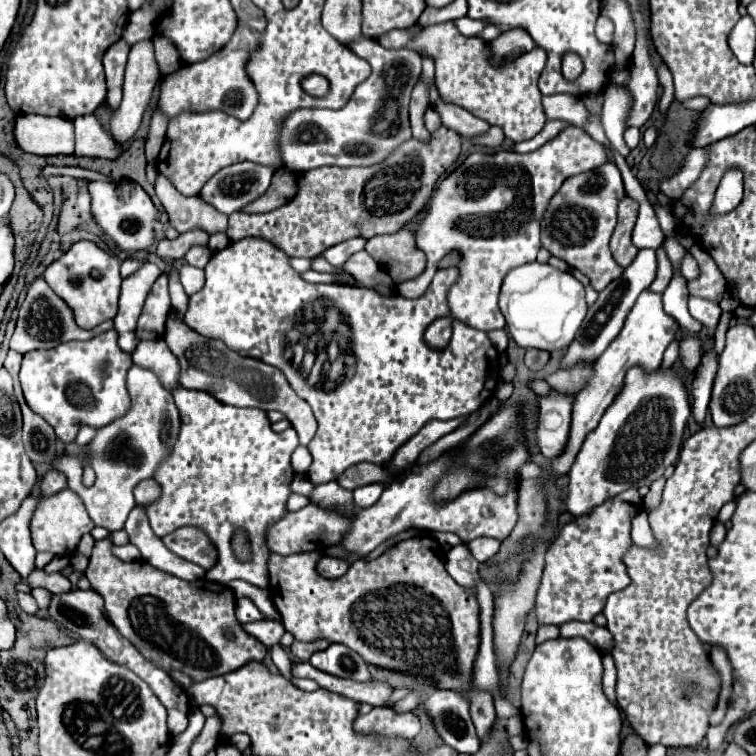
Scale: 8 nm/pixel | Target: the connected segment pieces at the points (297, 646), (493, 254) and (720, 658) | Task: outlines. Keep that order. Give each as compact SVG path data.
M319 640L319 642L293 642L291 644L291 654L297 658L297 660L303 660L307 662L311 658L311 654L319 652L319 650L325 650L329 646L327 640Z
M569 126L559 138L531 154L501 150L493 154L469 154L461 166L437 184L427 214L413 232L417 248L427 256L425 272L401 282L397 292L403 298L419 298L433 280L439 260L451 252L459 252L459 278L447 294L451 318L483 332L505 328L505 318L497 306L501 282L511 268L535 262L541 248L539 222L551 196L555 196L567 178L583 170L593 170L603 162L607 162L607 150L577 126Z
M713 648L711 650L711 662L715 666L715 670L719 672L721 676L721 688L719 688L719 700L717 700L717 706L711 714L711 724L719 724L721 718L725 716L725 710L727 710L727 702L729 702L729 696L731 696L731 684L733 684L733 678L731 678L731 666L729 666L729 660L725 656L723 650L719 648Z

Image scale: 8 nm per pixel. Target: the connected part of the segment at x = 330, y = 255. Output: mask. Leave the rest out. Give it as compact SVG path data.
M351 238L351 240L347 240L347 242L341 242L341 244L333 246L331 250L325 250L325 252L323 252L323 258L325 258L335 270L343 270L347 258L353 256L355 252L363 250L363 246L365 246L365 238Z

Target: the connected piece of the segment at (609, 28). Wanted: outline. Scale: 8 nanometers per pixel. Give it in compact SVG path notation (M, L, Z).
M599 16L597 26L595 26L595 36L603 44L611 44L613 42L613 22L611 22L611 18Z

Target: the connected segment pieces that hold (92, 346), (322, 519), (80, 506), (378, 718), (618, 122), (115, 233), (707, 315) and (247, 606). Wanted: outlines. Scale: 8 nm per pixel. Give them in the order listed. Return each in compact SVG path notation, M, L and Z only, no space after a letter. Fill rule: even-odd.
M109 330L87 342L63 342L63 344L55 346L53 350L27 352L23 356L19 380L21 380L23 394L25 394L29 408L33 412L37 412L39 416L43 416L53 426L57 438L67 444L67 448L65 448L67 454L77 454L83 448L77 444L69 444L69 442L75 440L81 424L87 424L91 428L103 428L129 410L131 402L129 402L125 378L127 378L127 370L131 368L131 364L133 364L131 354L123 352L117 344L117 332Z
M307 504L303 510L287 512L283 518L279 518L279 522L267 530L265 540L269 550L275 554L295 554L295 552L311 552L311 550L323 552L325 548L339 544L339 540L347 534L349 526L351 526L351 518Z
M69 488L61 490L59 494L53 494L51 498L41 496L37 502L37 508L31 516L31 538L37 552L51 552L55 556L71 556L77 550L77 544L83 534L91 532L95 524L91 522L83 500Z
M373 708L369 714L355 720L357 734L381 734L385 738L413 740L421 730L419 718L411 712L395 714L391 708Z
M611 84L611 86L605 88L603 98L605 98L605 104L603 104L601 120L603 120L605 134L607 134L609 142L611 142L611 146L623 158L627 158L629 148L627 148L625 140L623 140L623 132L625 132L627 114L631 112L631 94L621 84Z
M131 180L89 182L89 194L91 194L91 212L95 222L103 228L107 236L113 238L119 250L137 252L137 250L147 250L153 244L153 222L157 220L159 212L139 184Z
M691 296L687 306L689 306L689 312L693 314L693 318L697 318L699 322L703 322L709 328L709 332L713 332L717 328L717 322L721 318L721 308L719 308L717 302Z
M247 598L237 600L235 614L237 614L237 620L239 620L241 624L245 624L245 622L255 622L255 620L263 620L263 614L259 612L259 608L257 608L255 604L251 604L251 600L247 600Z

